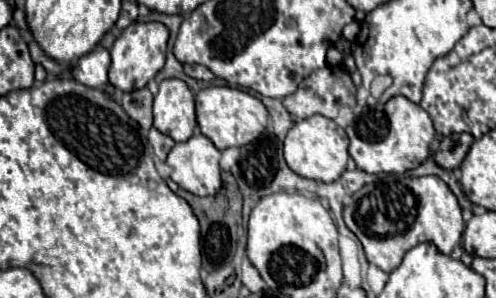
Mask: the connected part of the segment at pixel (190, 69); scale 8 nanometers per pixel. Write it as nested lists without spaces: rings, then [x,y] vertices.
[[[183,64],[183,68],[185,68],[185,74],[195,80],[213,80],[215,78],[205,66],[199,66],[199,64]]]

